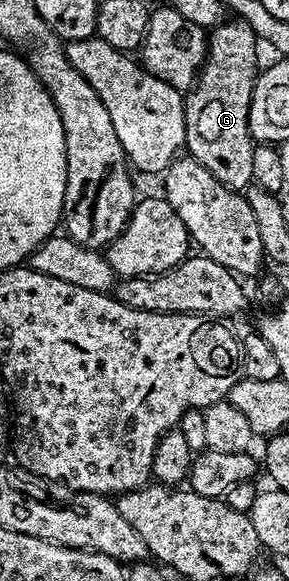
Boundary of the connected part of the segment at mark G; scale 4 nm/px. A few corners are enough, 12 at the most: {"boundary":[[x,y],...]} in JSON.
{"boundary":[[242,18],[215,25],[183,106],[185,148],[243,190],[259,56]]}

